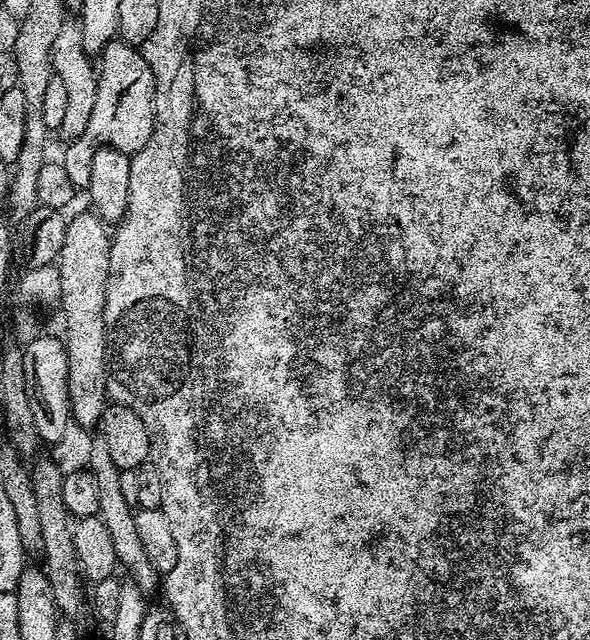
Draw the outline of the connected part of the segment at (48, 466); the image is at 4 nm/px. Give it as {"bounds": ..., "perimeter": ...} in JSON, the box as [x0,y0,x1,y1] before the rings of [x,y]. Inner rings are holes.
{"bounds":[31,461,87,619],"perimeter":[[[41,461],[32,466],[31,474],[35,493],[36,506],[39,507],[40,534],[43,535],[43,568],[47,579],[51,583],[51,592],[55,594],[58,614],[69,619],[77,619],[81,608],[86,608],[87,591],[83,586],[79,555],[75,555],[75,535],[73,522],[75,518],[67,511],[63,503],[63,473],[57,470],[49,461]]]}

